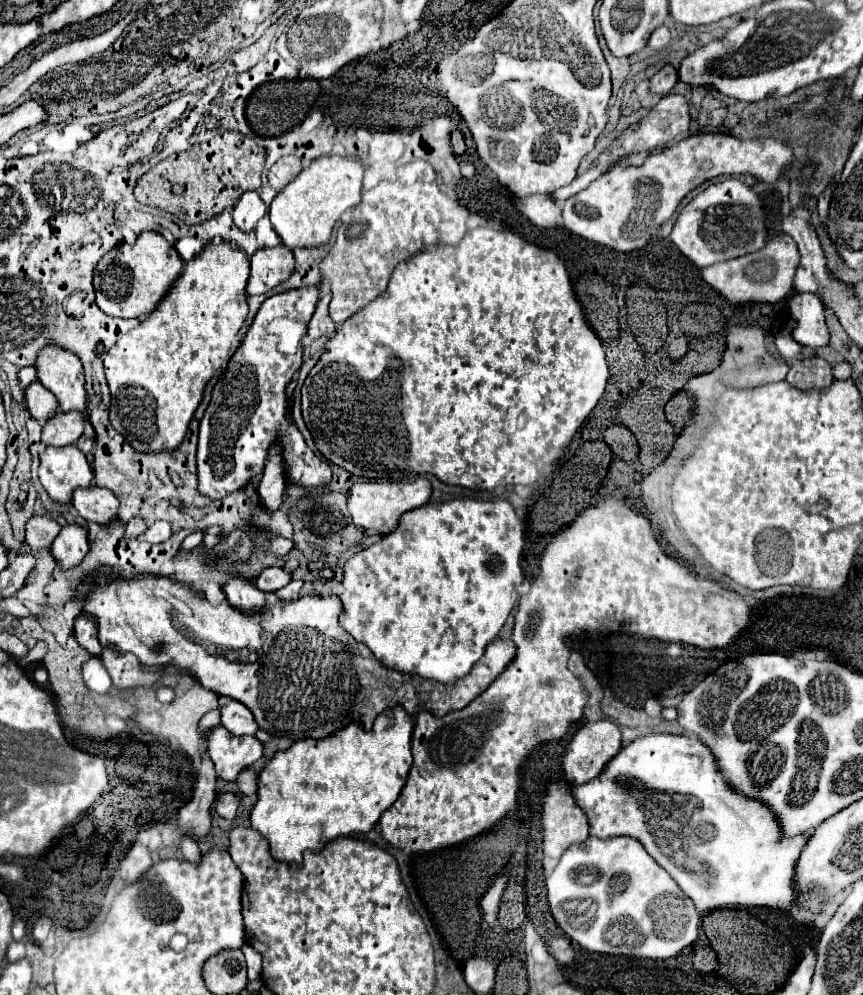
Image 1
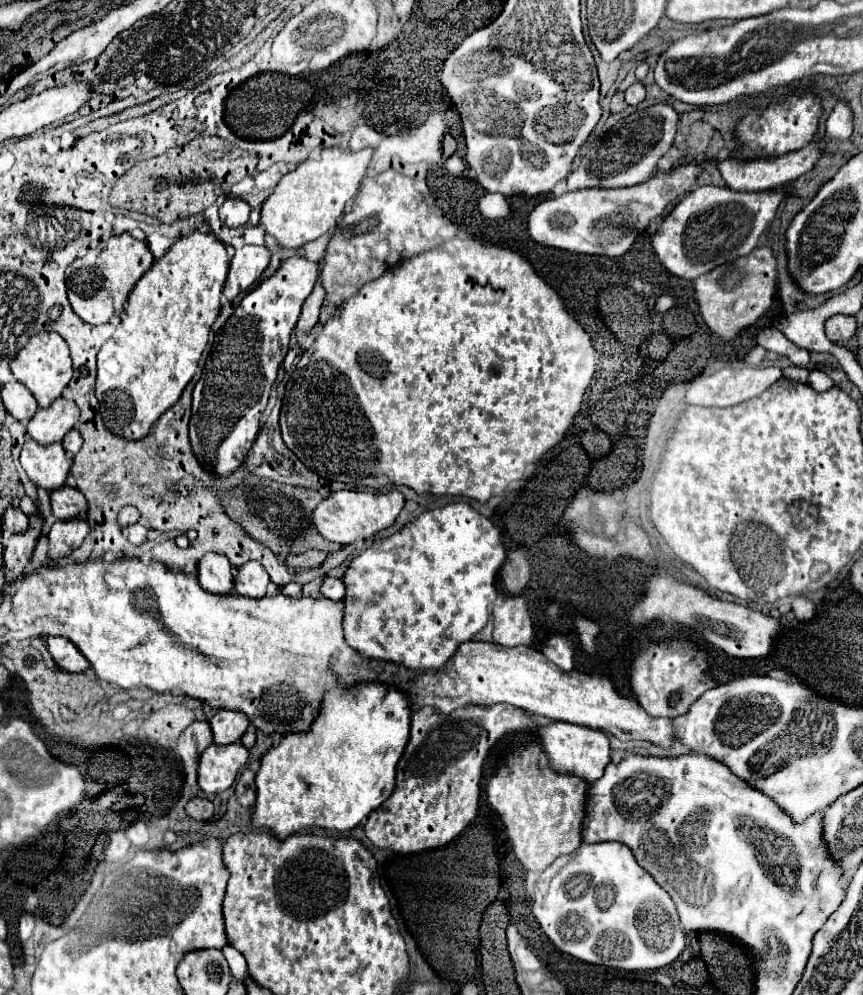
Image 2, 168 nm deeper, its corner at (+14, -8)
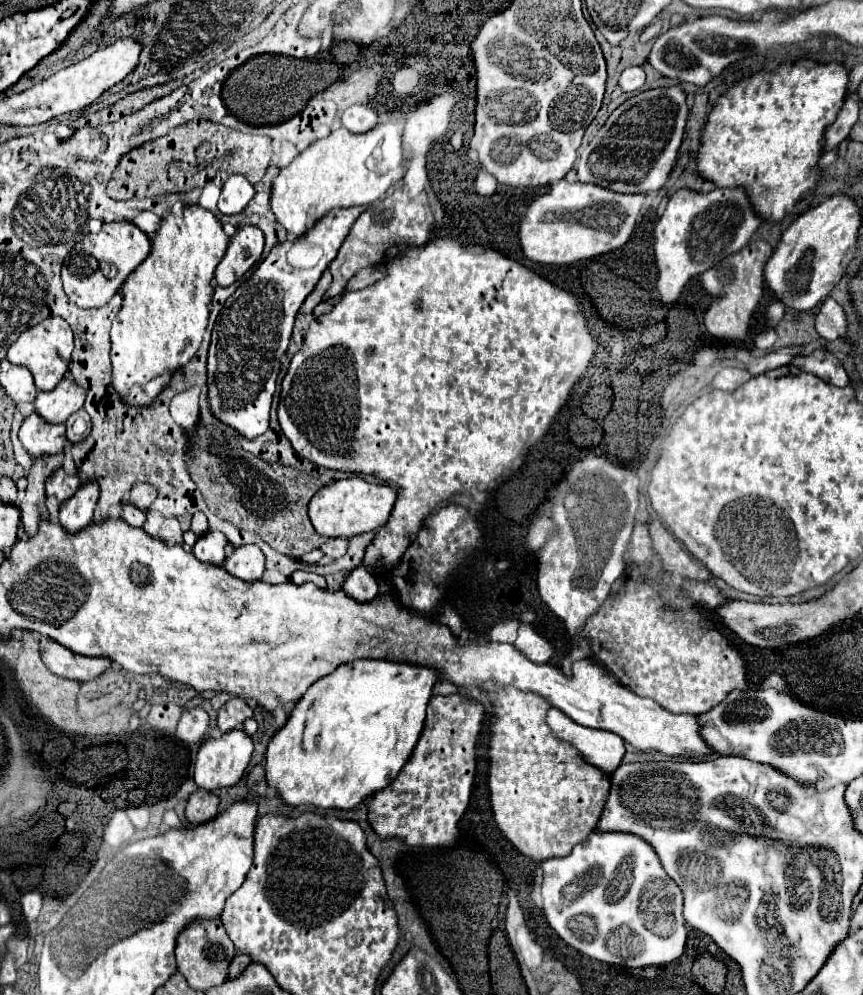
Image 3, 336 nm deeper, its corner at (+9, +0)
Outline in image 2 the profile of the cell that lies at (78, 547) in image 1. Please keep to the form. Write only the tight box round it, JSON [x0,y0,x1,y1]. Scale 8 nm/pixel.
[48,520,90,562]

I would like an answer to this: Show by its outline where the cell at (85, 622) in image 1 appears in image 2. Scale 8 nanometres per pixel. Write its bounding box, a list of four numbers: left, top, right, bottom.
[46,636,90,674]

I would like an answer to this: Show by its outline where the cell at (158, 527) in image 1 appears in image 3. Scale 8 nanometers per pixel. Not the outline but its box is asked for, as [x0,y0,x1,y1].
[123,502,145,528]

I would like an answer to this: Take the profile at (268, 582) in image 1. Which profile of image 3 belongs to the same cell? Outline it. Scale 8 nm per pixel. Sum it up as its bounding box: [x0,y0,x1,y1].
[225,544,265,582]

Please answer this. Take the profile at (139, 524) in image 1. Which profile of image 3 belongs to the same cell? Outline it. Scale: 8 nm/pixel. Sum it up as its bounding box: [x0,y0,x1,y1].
[129,484,157,510]

